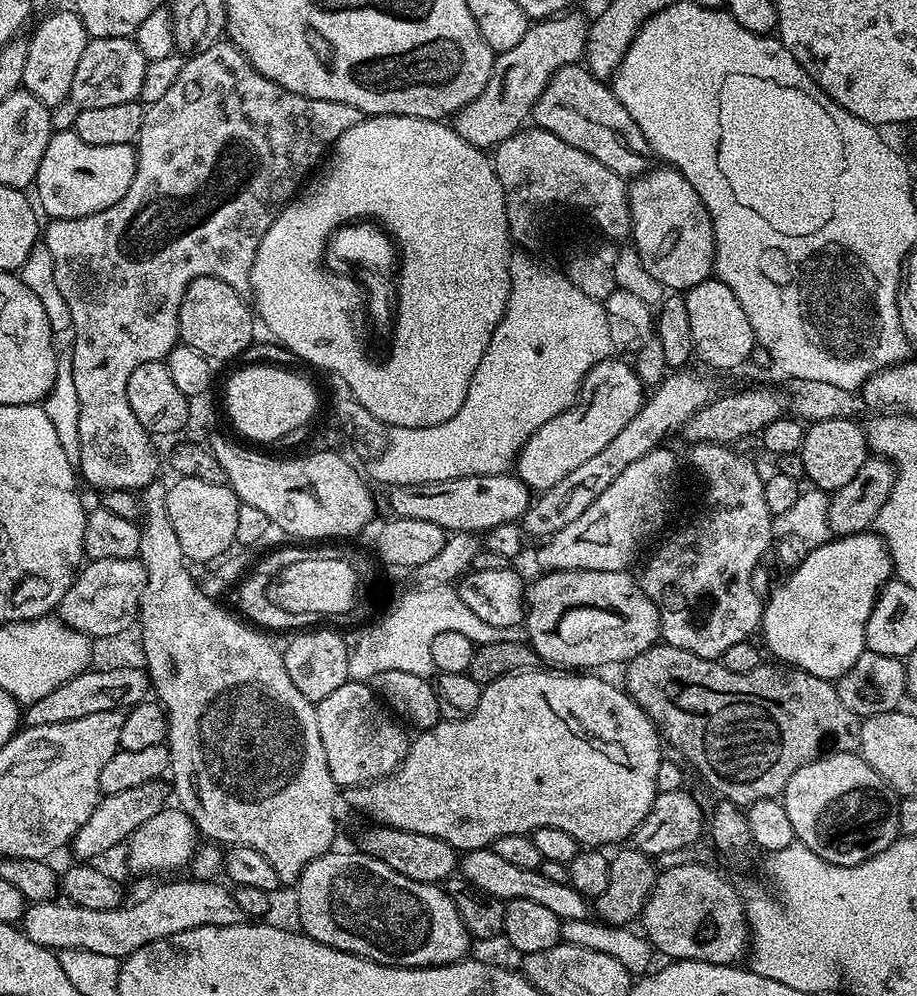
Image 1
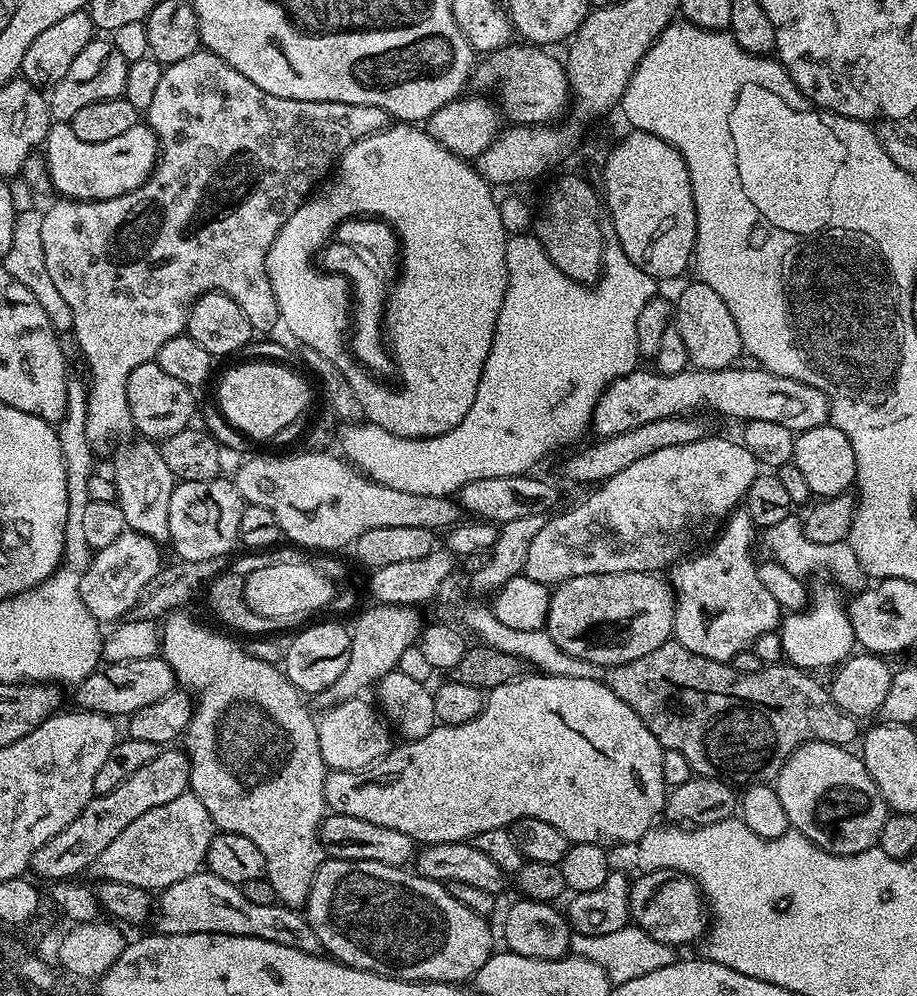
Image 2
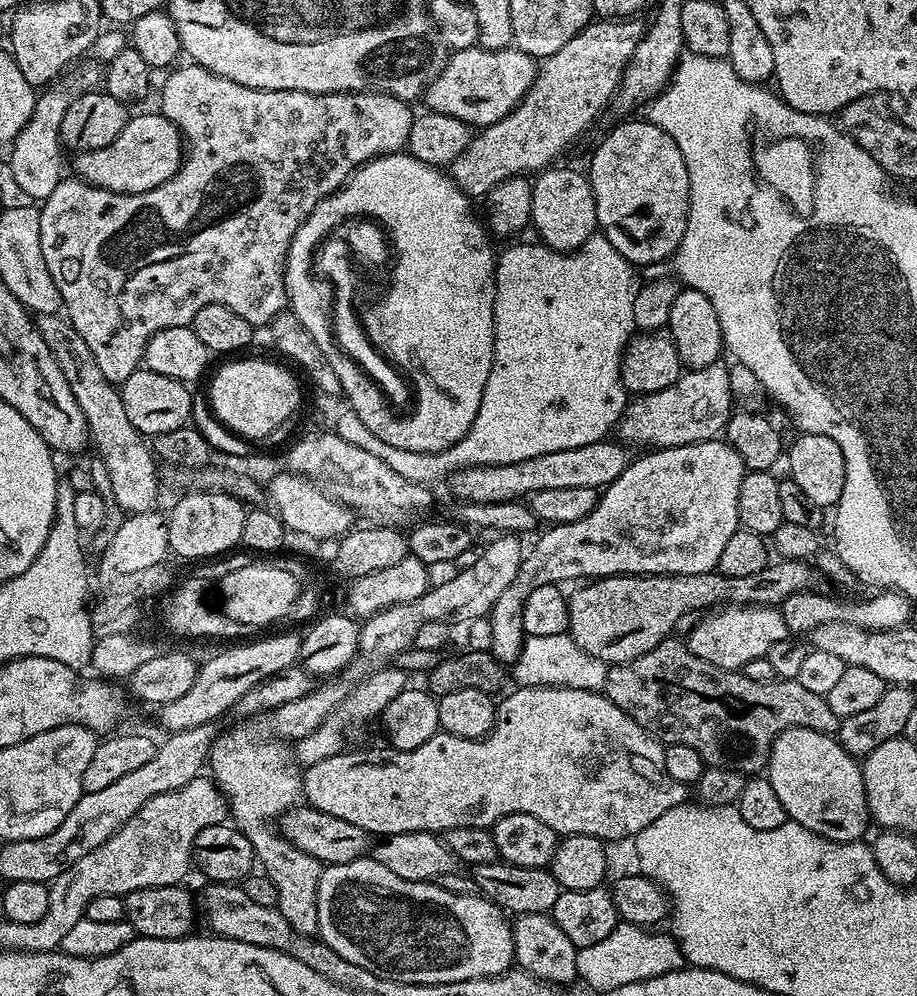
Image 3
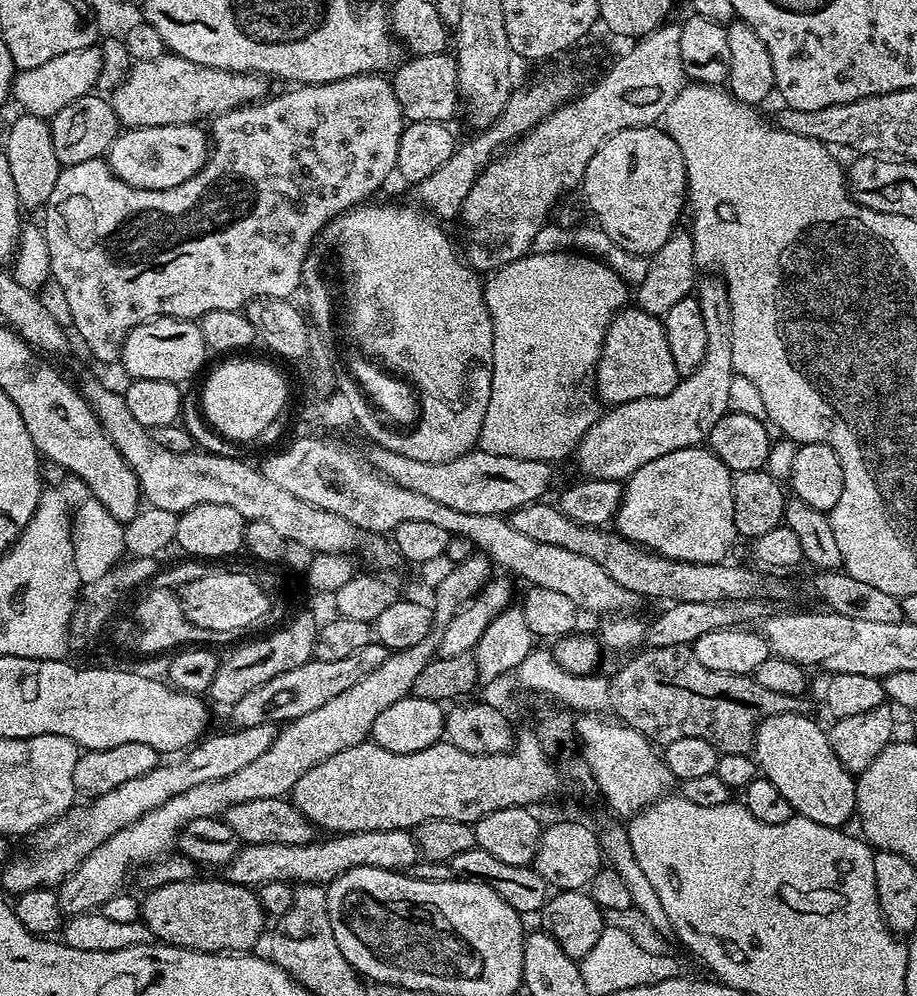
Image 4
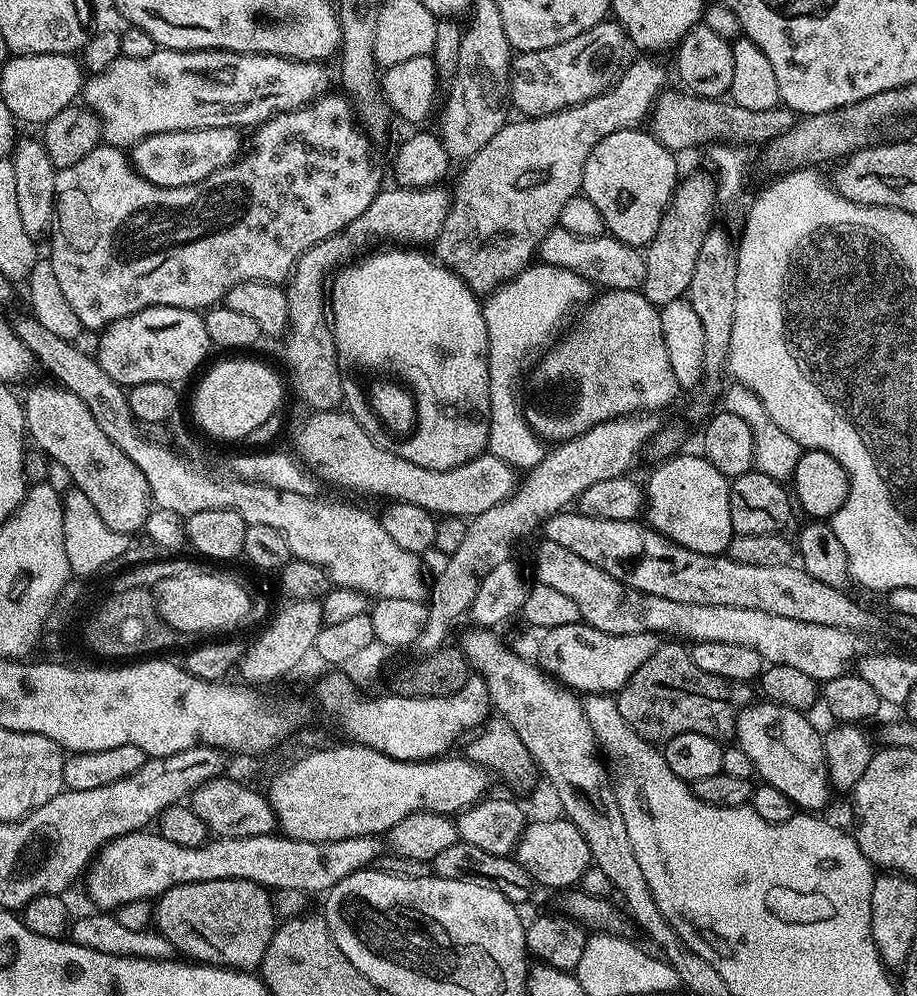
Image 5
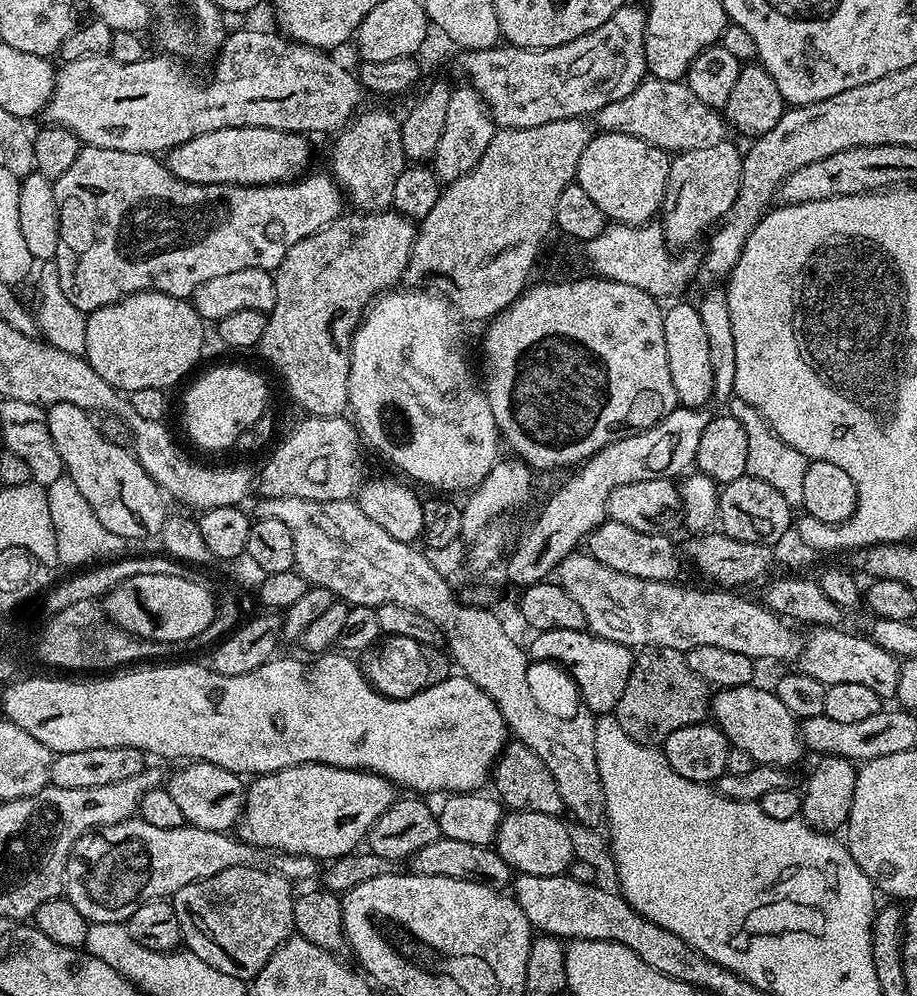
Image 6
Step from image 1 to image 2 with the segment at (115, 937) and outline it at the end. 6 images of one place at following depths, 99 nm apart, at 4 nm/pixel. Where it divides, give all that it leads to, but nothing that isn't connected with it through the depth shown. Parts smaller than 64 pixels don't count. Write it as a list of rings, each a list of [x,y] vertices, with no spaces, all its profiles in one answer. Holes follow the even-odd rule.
[[[207,870],[190,874],[182,882],[163,889],[154,904],[155,931],[162,936],[170,934],[234,934],[246,938],[262,938],[266,942],[278,942],[278,946],[294,946],[306,954],[321,951],[318,934],[310,926],[307,915],[295,908],[285,908],[277,902],[270,906],[258,906],[248,901],[239,884],[231,884]]]

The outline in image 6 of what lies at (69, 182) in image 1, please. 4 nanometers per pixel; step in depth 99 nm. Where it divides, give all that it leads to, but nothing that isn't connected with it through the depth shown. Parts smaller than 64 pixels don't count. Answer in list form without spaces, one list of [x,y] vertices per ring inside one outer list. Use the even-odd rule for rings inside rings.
[[[223,128],[210,130],[210,134],[198,134],[198,138],[190,138],[190,142],[182,142],[177,148],[171,149],[166,156],[166,167],[179,178],[191,184],[237,184],[238,186],[258,186],[259,184],[282,184],[289,180],[297,179],[309,171],[308,163],[312,160],[312,148],[308,145],[309,137],[299,132],[283,132],[269,128]]]

